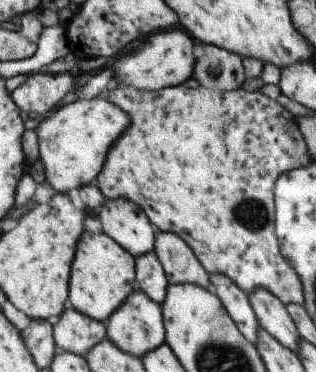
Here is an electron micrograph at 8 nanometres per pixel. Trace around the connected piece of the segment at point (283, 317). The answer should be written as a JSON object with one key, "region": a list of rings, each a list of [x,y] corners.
{"region":[[[264,288],[253,289],[247,298],[258,326],[263,327],[265,332],[296,354],[299,336],[292,318],[285,310],[284,303]]]}

